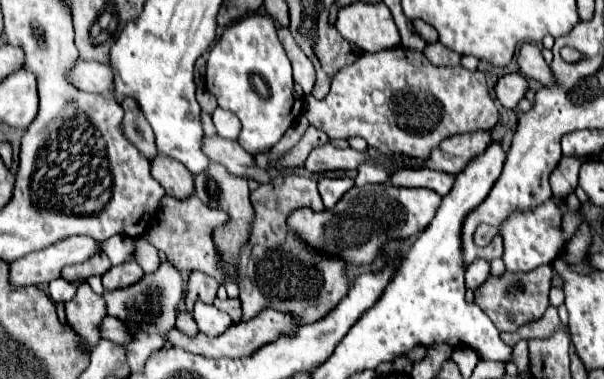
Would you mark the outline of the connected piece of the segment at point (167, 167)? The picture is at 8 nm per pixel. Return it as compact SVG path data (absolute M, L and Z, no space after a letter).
M157 154L151 162L151 176L165 188L165 192L169 196L175 198L187 198L191 196L193 190L193 174L189 174L189 170L185 170L185 166L181 166L181 162Z

